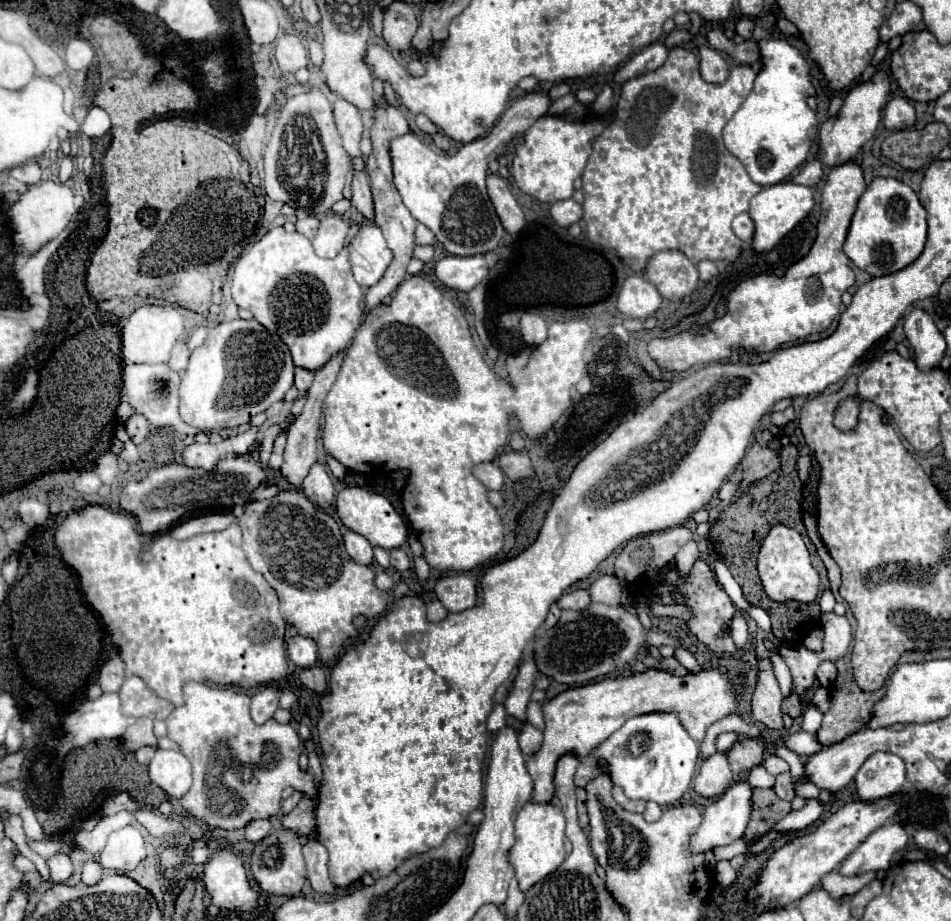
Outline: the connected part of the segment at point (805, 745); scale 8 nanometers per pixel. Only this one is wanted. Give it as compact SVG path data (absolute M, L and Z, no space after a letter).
M804 730L794 732L794 734L788 734L784 738L784 744L786 744L786 748L794 750L800 756L814 756L814 754L818 754L824 748L814 734L808 734Z

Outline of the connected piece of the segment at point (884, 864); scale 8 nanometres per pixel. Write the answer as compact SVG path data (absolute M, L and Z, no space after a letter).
M886 824L872 832L840 866L840 874L858 876L870 870L888 870L892 856L908 844L908 832L902 824Z

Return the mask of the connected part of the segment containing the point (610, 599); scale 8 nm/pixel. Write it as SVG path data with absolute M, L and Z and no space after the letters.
M600 576L590 586L590 596L592 596L594 602L602 602L602 604L610 604L610 606L622 606L630 614L638 616L636 608L626 606L626 604L620 602L620 590L622 590L622 584L620 584L620 580L616 576Z

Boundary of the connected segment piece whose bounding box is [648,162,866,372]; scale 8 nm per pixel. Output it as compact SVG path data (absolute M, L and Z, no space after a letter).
M846 162L830 170L822 190L822 216L818 222L818 236L812 250L796 264L792 264L784 278L760 274L740 282L728 300L728 314L712 322L702 334L678 334L668 340L652 340L648 344L650 356L664 368L682 372L694 364L706 364L728 358L730 350L742 348L746 352L772 352L786 342L796 342L814 332L826 330L840 312L840 296L856 282L851 261L843 246L848 228L860 196L866 190L862 166Z

